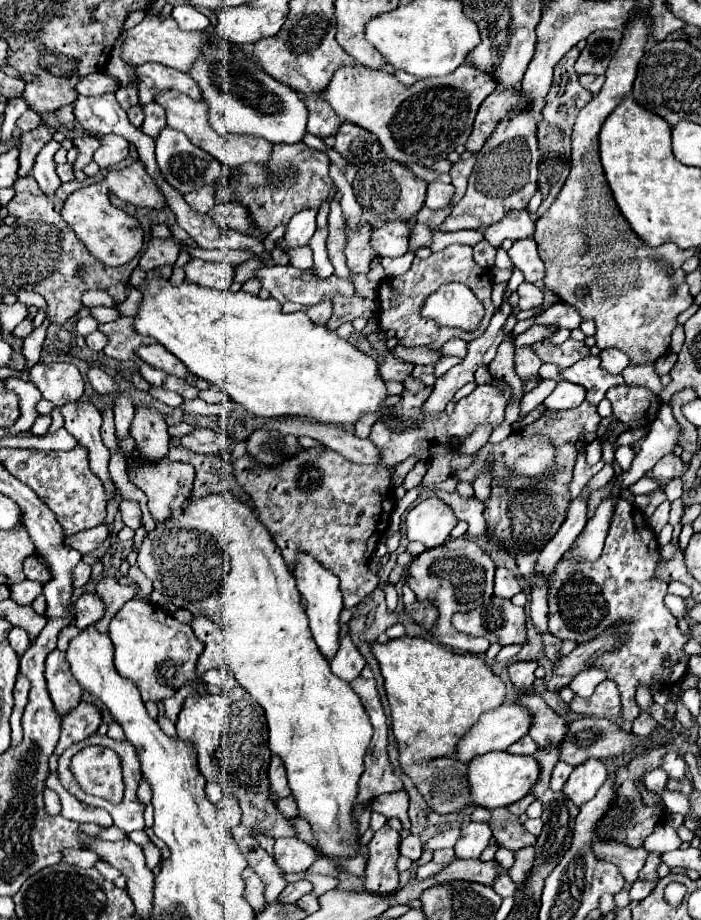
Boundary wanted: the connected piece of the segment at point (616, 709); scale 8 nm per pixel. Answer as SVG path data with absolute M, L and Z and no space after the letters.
M605 680L595 688L595 692L589 698L575 696L575 700L569 704L569 708L571 708L571 712L577 712L577 714L617 720L621 716L619 690L617 690L615 682Z

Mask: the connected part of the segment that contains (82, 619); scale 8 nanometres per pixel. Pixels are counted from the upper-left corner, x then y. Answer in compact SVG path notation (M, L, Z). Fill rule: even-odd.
M81 594L81 598L75 604L75 626L77 628L87 628L89 624L95 624L101 620L105 614L105 604L99 596L95 594Z

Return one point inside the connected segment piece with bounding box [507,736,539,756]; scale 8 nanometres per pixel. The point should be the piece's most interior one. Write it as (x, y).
(525, 746)

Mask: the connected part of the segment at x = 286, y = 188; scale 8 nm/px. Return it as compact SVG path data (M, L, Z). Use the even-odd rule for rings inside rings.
M275 144L267 164L243 164L235 170L223 168L221 180L215 190L215 202L235 200L249 208L255 226L269 234L275 226L287 224L293 214L305 208L319 208L329 198L333 180L329 178L329 156L315 148L299 144ZM265 170L265 172L257 172Z

